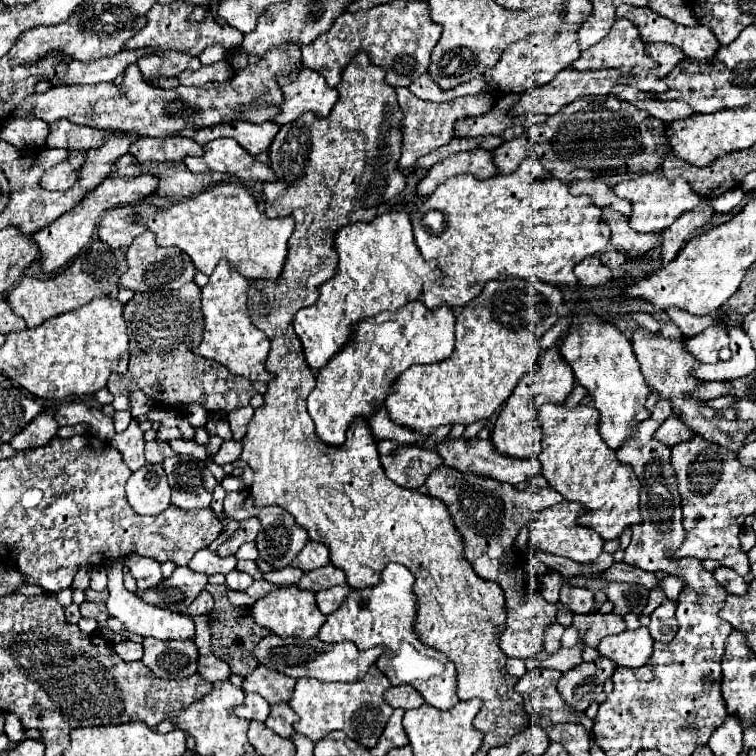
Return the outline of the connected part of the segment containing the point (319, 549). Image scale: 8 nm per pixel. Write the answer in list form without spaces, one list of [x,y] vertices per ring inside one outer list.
[[[311,541],[303,547],[303,551],[291,563],[291,567],[297,567],[305,573],[325,567],[325,565],[329,565],[329,549],[321,543],[311,543]]]

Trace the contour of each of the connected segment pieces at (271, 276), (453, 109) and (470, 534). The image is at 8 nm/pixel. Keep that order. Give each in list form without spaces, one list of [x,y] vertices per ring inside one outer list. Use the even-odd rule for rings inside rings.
[[[223,183],[213,185],[183,203],[161,209],[149,217],[147,227],[157,235],[157,245],[179,247],[205,275],[211,275],[217,263],[227,259],[231,265],[237,265],[239,273],[247,279],[275,281],[283,271],[287,241],[295,223],[291,217],[269,219],[263,211],[259,211],[259,203],[247,189]]]
[[[397,87],[397,99],[399,105],[405,113],[403,121],[403,153],[399,159],[399,167],[413,167],[419,157],[431,153],[433,149],[439,149],[441,145],[447,145],[453,139],[453,125],[455,121],[469,117],[469,115],[483,115],[493,109],[495,99],[491,95],[469,95],[469,97],[459,97],[449,103],[433,103],[433,101],[423,101],[415,97],[409,89]]]
[[[439,467],[427,479],[427,489],[431,497],[441,499],[465,539],[465,559],[473,565],[475,573],[481,579],[495,581],[505,593],[505,609],[507,609],[507,627],[499,637],[499,647],[507,657],[531,659],[543,649],[543,633],[551,621],[557,617],[557,607],[547,603],[537,591],[537,583],[525,583],[523,571],[517,569],[517,557],[513,551],[513,543],[523,529],[531,521],[531,517],[545,507],[551,507],[561,501],[561,495],[547,489],[515,489],[509,483],[499,483],[489,477],[479,477],[473,473],[461,473],[451,467]]]

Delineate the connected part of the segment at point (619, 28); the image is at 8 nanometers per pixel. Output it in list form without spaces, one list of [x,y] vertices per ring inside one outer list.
[[[617,19],[605,39],[581,51],[579,59],[571,63],[571,69],[577,71],[617,69],[625,75],[637,75],[653,67],[657,67],[657,63],[645,55],[645,45],[639,39],[637,27],[625,19]]]

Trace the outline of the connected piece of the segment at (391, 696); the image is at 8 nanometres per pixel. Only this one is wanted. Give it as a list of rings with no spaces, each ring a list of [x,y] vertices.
[[[407,685],[391,687],[391,689],[385,691],[383,697],[391,707],[401,707],[401,709],[417,709],[425,703],[421,699],[421,695],[413,687],[407,687]]]

